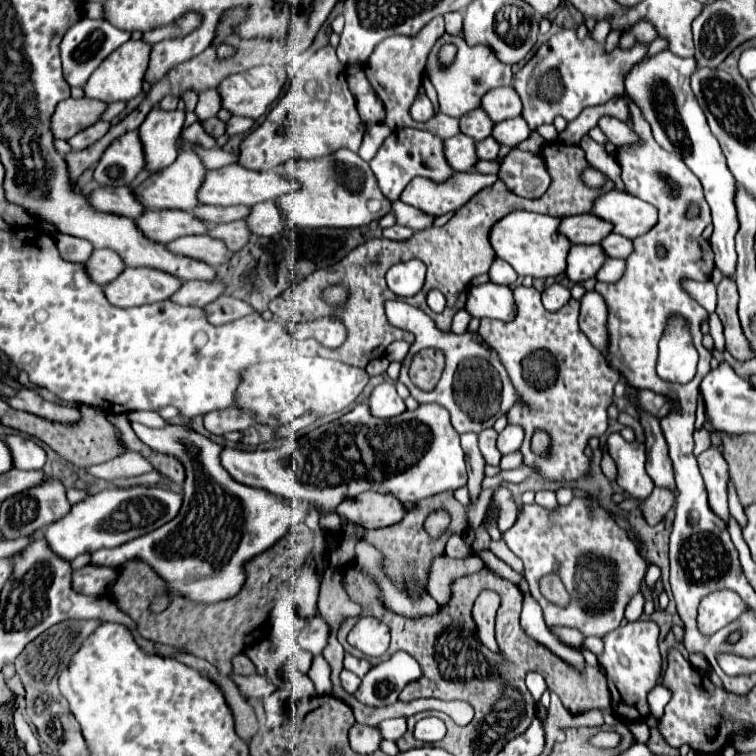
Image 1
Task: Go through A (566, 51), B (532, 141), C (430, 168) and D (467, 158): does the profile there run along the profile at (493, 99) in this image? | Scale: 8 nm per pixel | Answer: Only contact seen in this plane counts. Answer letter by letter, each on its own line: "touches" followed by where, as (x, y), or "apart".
A: touches (520, 98)
B: apart
C: apart
D: apart

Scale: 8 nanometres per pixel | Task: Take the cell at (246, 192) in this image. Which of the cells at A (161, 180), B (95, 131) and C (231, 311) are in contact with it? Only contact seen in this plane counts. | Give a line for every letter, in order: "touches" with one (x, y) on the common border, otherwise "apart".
A: touches (200, 187)
B: apart
C: apart

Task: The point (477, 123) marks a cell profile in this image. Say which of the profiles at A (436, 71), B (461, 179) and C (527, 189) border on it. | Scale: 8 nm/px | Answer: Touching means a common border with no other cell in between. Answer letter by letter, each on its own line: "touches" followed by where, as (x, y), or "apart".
A: touches (469, 111)
B: apart
C: apart

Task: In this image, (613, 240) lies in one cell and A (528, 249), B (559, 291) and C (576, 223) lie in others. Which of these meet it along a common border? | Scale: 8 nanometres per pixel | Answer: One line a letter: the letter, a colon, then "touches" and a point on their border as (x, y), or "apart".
A: apart
B: apart
C: touches (606, 236)

